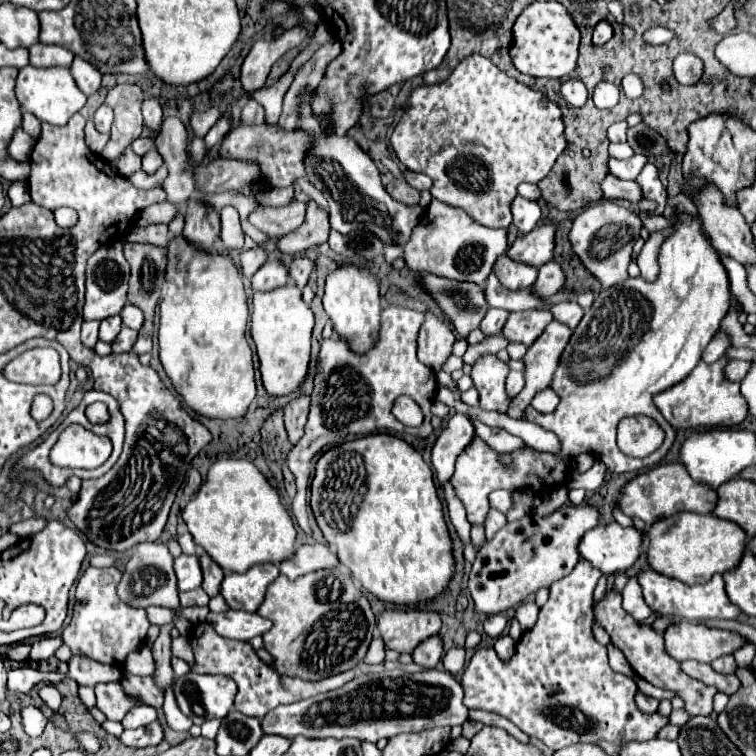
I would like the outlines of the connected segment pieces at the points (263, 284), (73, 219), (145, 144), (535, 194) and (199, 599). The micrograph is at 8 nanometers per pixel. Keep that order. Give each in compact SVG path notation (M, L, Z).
M268 260L254 276L252 276L252 288L258 292L268 292L280 286L290 284L288 266L280 260Z
M58 208L54 216L56 216L56 224L62 228L72 228L78 222L78 214L70 208Z
M140 136L140 138L136 138L136 140L132 142L132 148L134 148L134 152L136 152L138 156L144 156L148 150L156 148L156 138L154 138L154 136Z
M520 184L518 194L528 200L538 200L540 198L540 188L536 184Z
M196 588L196 590L190 590L190 592L180 592L180 604L182 608L186 606L206 606L208 604L208 596L202 588Z

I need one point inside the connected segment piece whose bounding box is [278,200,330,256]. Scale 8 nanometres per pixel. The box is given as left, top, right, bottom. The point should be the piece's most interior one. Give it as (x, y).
(314, 232)

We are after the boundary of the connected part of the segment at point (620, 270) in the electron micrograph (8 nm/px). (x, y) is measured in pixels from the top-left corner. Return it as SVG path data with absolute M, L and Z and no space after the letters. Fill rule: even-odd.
M602 202L588 206L574 218L568 240L572 244L574 254L586 266L586 270L602 284L602 288L612 288L628 278L626 268L630 262L632 246L640 236L640 228L642 224L630 208L620 206L616 202Z

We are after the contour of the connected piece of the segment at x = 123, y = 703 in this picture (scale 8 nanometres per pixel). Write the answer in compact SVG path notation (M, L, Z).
M110 682L110 684L96 684L96 698L98 698L98 708L106 714L106 718L111 721L121 722L122 718L128 714L128 700L120 682Z

